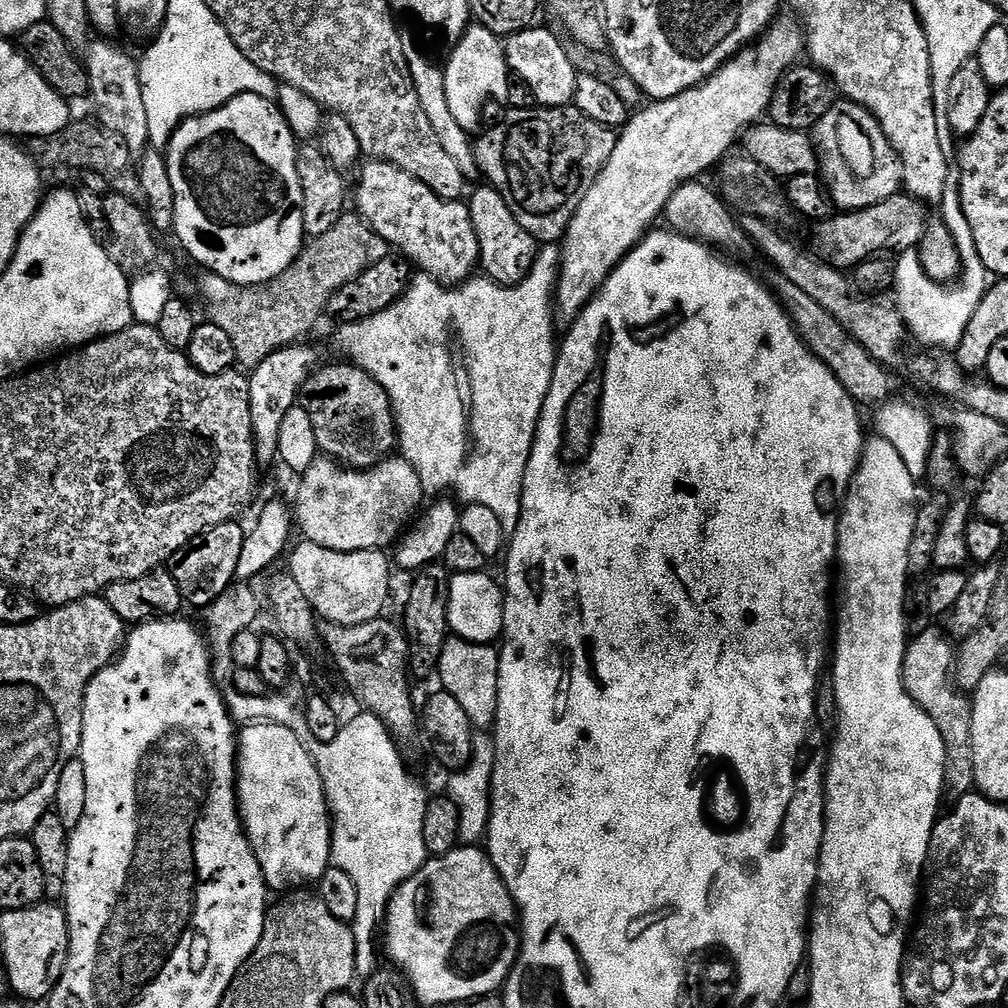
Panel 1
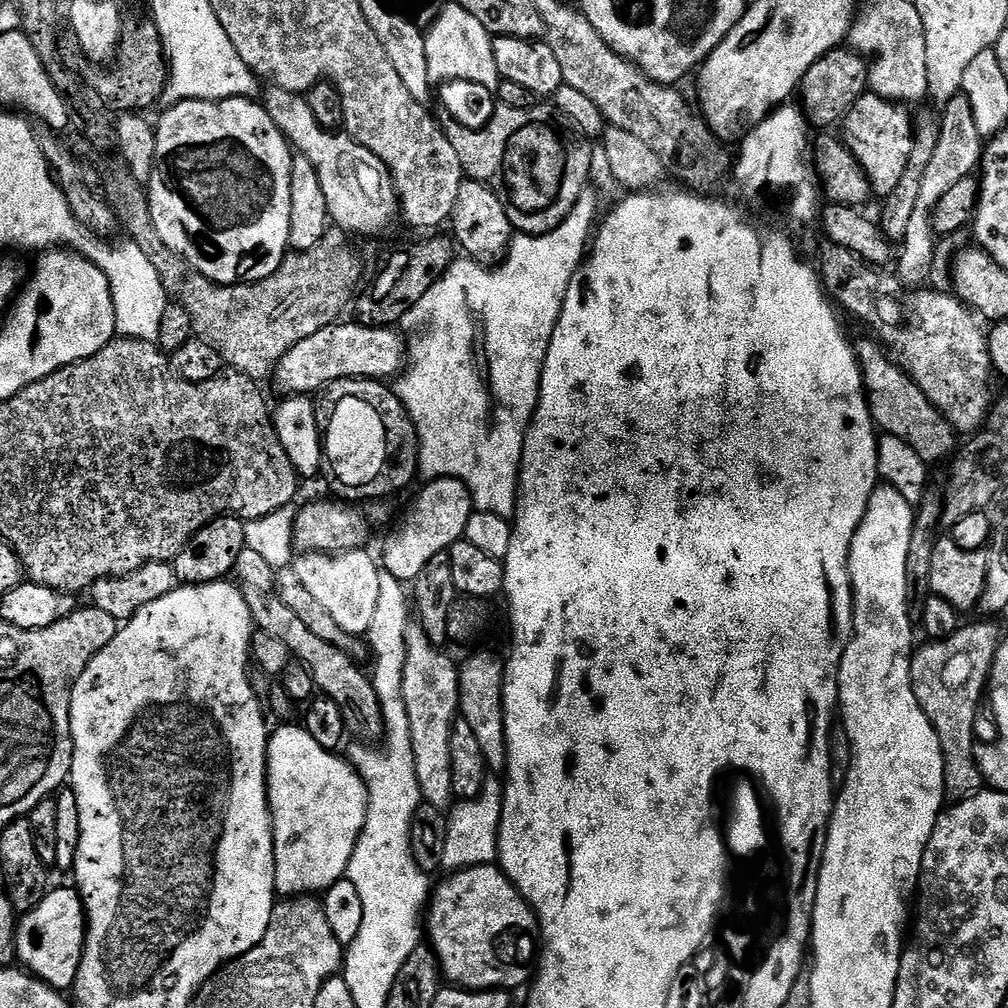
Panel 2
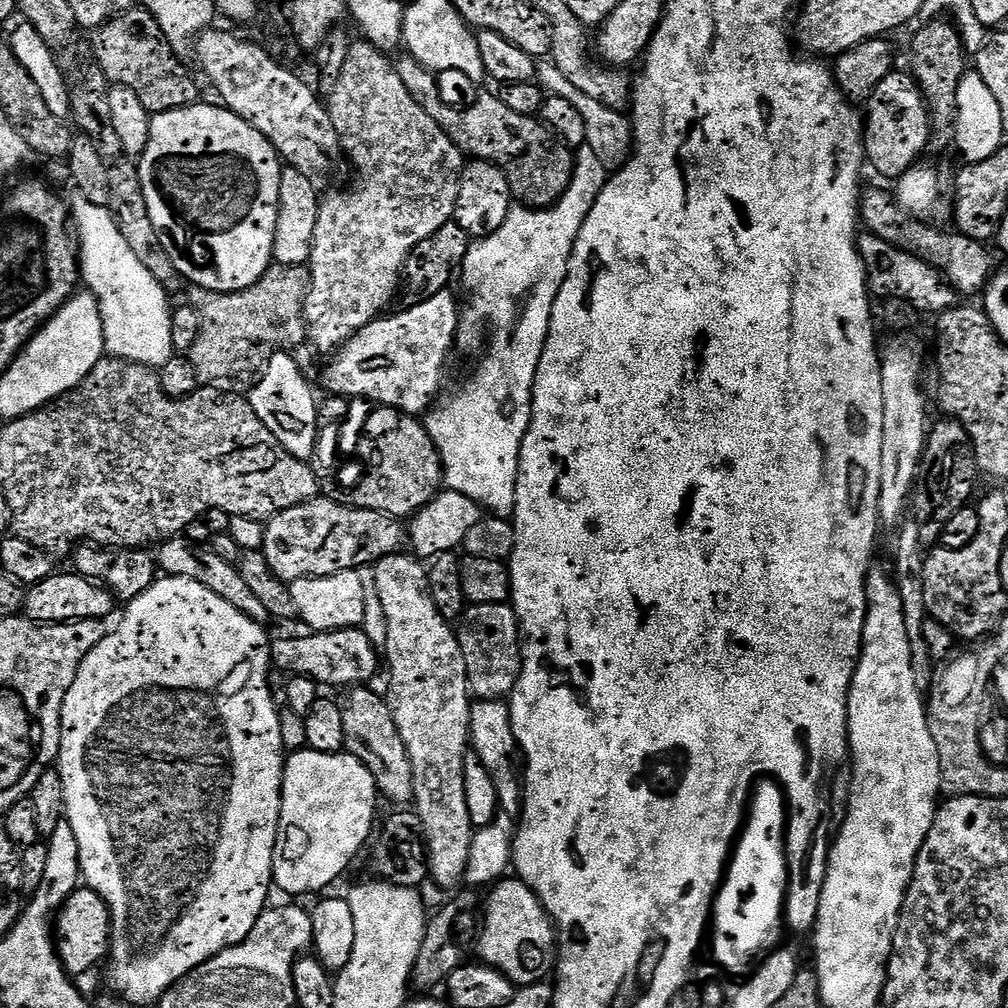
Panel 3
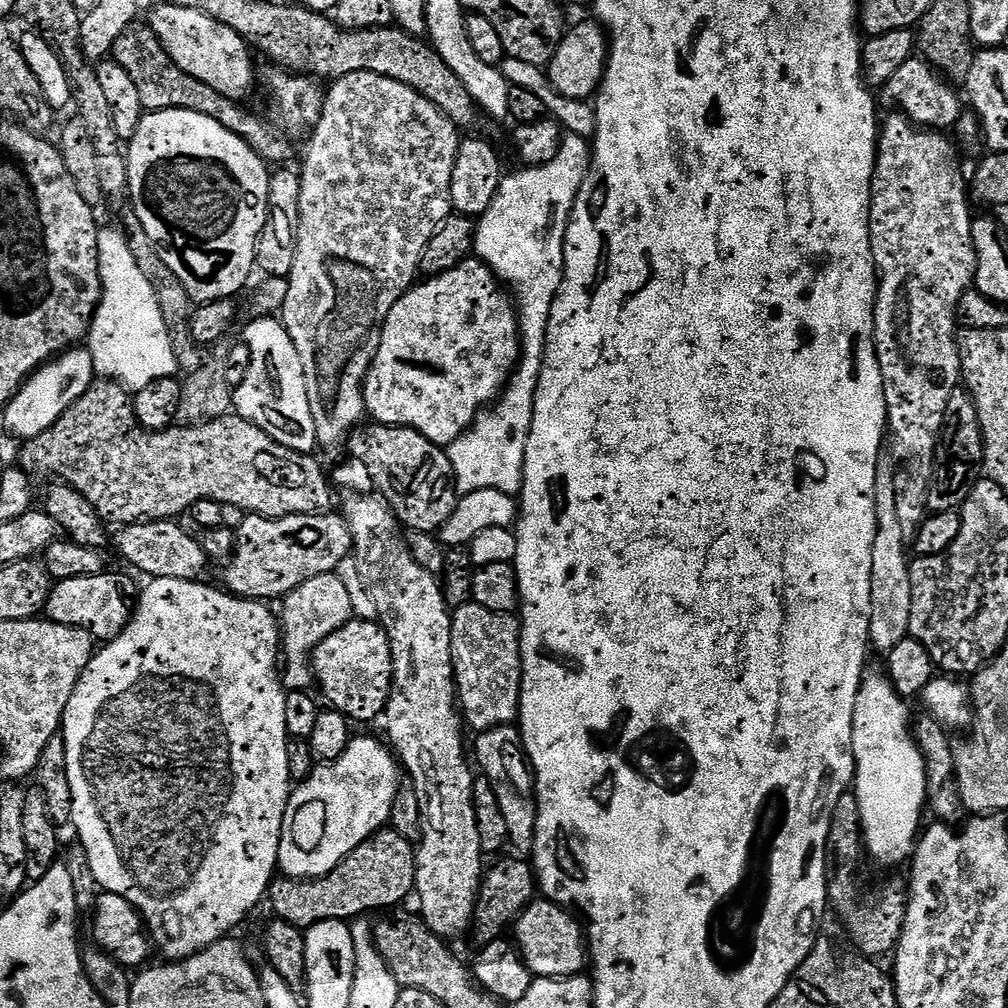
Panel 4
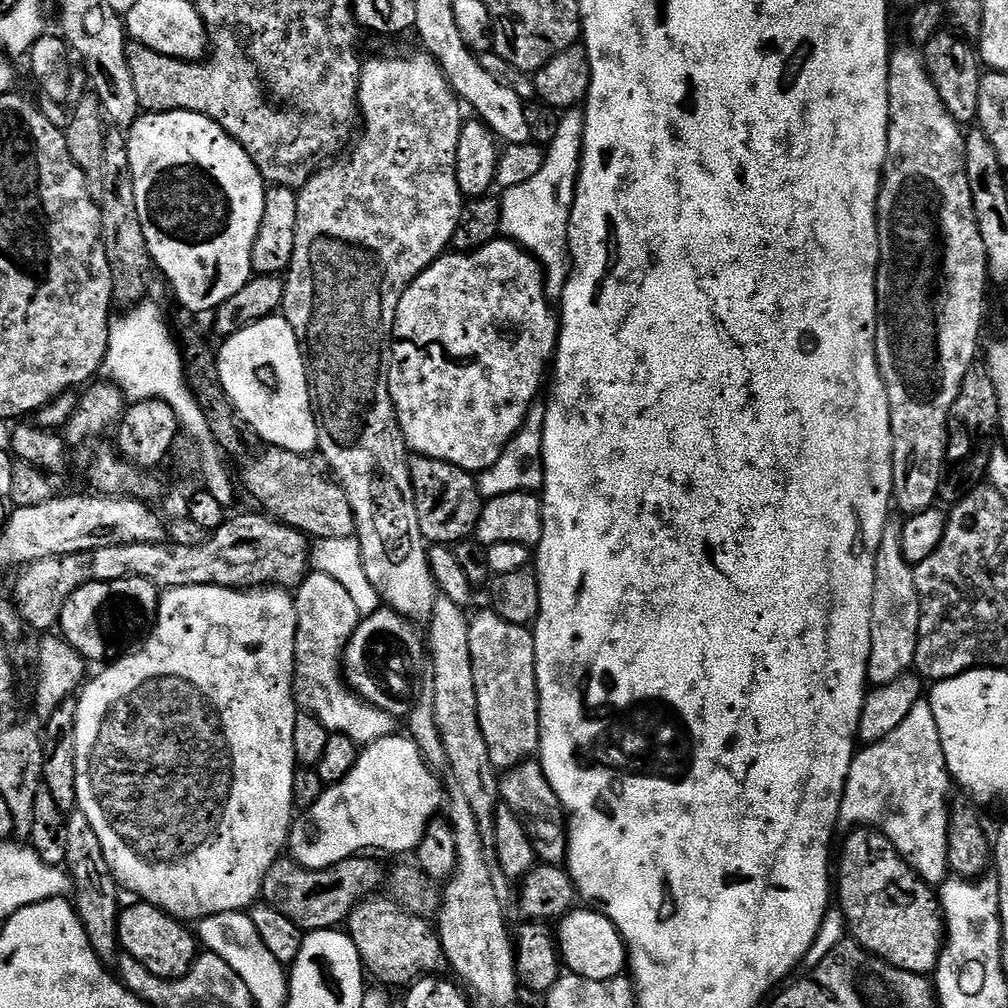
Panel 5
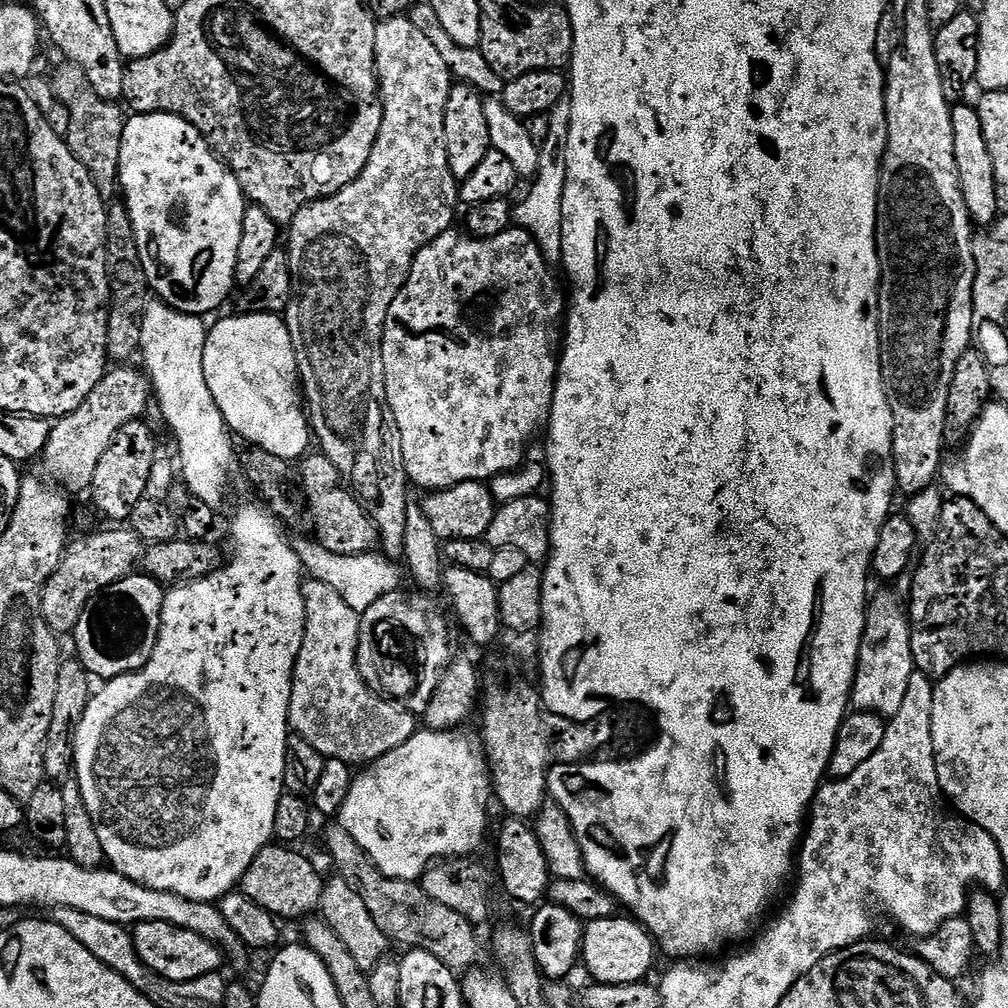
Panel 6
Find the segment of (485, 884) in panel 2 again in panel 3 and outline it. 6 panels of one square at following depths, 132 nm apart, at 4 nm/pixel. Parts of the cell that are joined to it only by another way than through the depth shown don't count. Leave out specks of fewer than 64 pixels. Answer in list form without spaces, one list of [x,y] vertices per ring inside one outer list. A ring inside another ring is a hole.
[[[505,878],[489,892],[492,893],[484,908],[479,959],[489,967],[497,968],[517,986],[547,981],[558,964],[558,929],[552,923],[552,917],[518,878]]]

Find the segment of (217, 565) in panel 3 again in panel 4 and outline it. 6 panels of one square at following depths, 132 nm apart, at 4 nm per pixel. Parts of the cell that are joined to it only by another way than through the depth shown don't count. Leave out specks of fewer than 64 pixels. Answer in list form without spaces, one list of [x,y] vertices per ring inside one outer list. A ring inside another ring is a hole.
[[[149,520],[139,524],[130,524],[119,529],[114,536],[116,548],[137,568],[145,572],[148,578],[161,580],[162,578],[178,578],[179,580],[205,579],[204,575],[210,567],[210,559],[204,552],[201,541],[197,537],[183,533],[179,523],[171,520]]]

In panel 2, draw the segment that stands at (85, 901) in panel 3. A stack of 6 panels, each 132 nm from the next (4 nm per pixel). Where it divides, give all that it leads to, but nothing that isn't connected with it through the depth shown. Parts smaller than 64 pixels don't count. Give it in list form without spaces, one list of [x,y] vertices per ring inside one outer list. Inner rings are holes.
[[[75,887],[55,888],[45,892],[38,906],[27,909],[19,917],[16,925],[16,959],[41,982],[64,994],[75,985],[78,966],[82,962],[86,917],[84,897]]]

